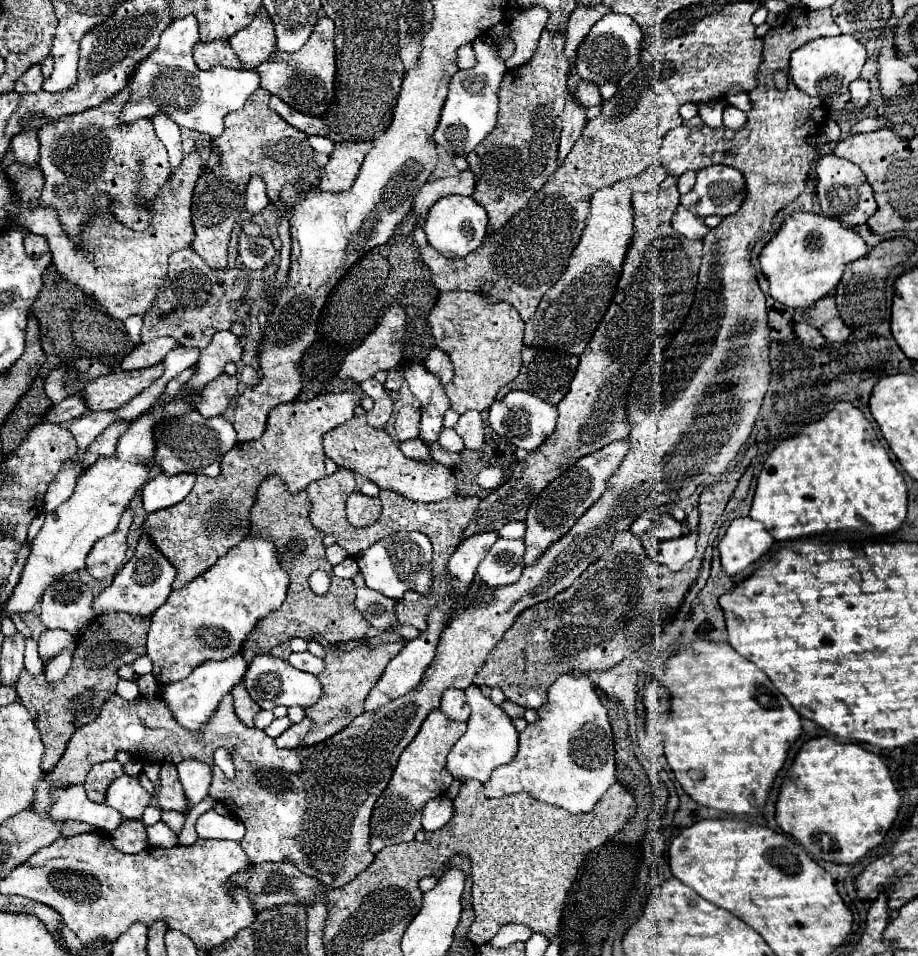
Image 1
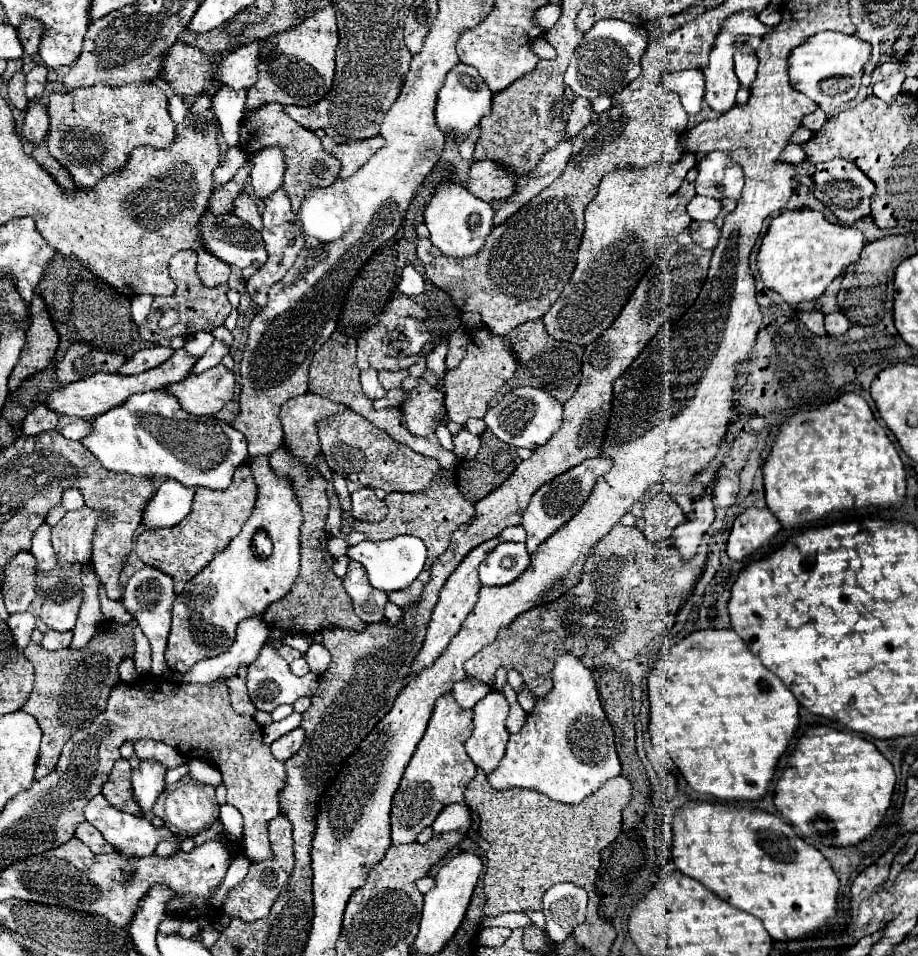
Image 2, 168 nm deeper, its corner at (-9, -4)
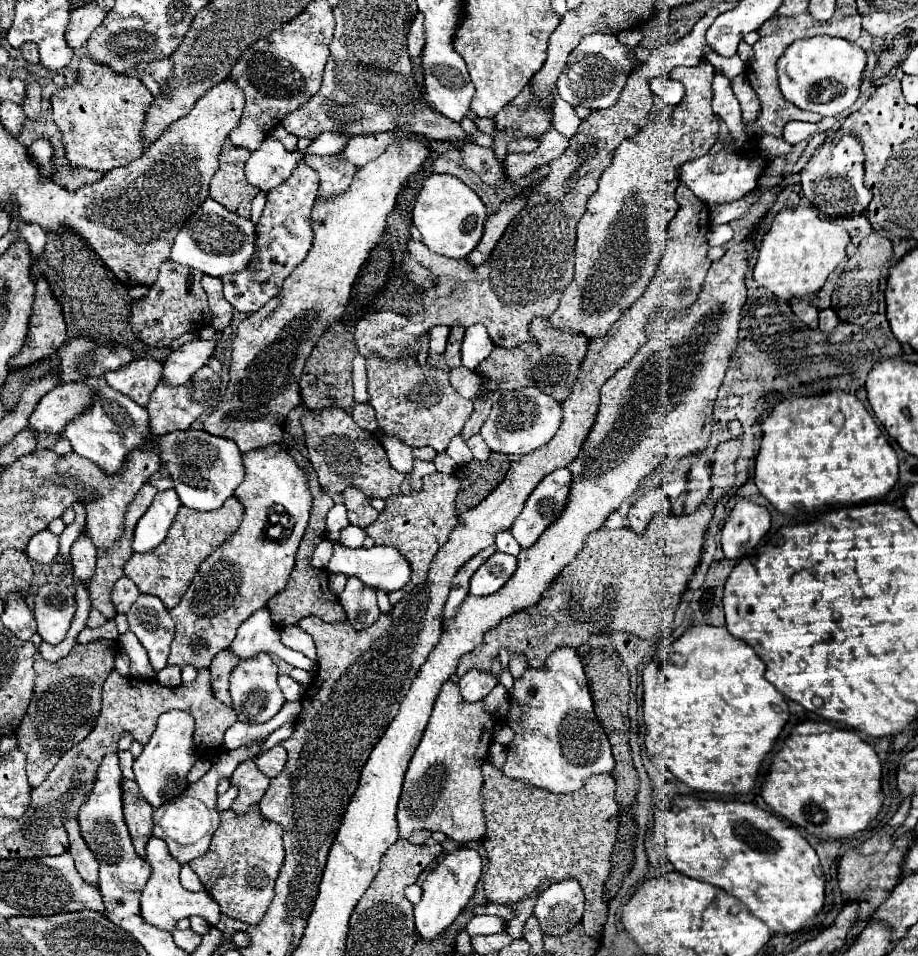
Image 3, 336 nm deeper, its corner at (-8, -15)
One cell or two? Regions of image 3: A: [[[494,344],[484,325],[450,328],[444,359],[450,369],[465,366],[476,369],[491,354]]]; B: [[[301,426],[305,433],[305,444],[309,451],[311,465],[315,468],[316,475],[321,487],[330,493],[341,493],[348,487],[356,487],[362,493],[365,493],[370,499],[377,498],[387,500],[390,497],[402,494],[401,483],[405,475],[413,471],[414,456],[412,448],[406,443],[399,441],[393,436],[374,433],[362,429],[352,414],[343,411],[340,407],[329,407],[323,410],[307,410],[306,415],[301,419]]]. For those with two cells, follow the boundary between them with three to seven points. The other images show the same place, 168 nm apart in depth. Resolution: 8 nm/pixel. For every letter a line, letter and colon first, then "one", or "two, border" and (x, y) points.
A: two, border (466, 328), (460, 348), (462, 365)
B: two, border (380, 435), (379, 440), (386, 452), (388, 462), (396, 470), (405, 474)

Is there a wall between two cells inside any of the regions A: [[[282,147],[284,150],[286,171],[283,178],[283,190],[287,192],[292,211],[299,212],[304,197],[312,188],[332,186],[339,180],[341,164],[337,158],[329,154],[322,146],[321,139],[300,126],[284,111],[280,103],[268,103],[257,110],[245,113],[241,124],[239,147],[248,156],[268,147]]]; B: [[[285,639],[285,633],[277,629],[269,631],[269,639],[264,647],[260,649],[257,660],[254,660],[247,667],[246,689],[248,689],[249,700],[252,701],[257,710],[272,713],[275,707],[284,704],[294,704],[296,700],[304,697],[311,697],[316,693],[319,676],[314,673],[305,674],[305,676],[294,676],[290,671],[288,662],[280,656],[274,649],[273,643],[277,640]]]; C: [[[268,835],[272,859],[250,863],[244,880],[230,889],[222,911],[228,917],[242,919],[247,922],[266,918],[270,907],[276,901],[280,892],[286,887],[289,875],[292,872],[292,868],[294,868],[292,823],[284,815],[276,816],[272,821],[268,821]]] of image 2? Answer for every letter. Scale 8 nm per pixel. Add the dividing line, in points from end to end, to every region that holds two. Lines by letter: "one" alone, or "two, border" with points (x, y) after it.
A: one
B: one
C: one

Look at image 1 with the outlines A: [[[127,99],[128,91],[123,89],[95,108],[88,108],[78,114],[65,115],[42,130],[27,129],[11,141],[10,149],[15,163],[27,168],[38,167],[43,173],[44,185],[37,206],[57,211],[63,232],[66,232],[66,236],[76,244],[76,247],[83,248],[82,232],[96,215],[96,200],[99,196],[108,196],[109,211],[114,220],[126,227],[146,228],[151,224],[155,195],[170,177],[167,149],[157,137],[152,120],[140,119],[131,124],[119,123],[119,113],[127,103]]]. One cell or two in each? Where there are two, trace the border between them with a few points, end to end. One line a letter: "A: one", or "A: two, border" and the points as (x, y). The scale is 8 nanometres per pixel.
A: two, border (38, 131), (39, 149), (38, 166)

